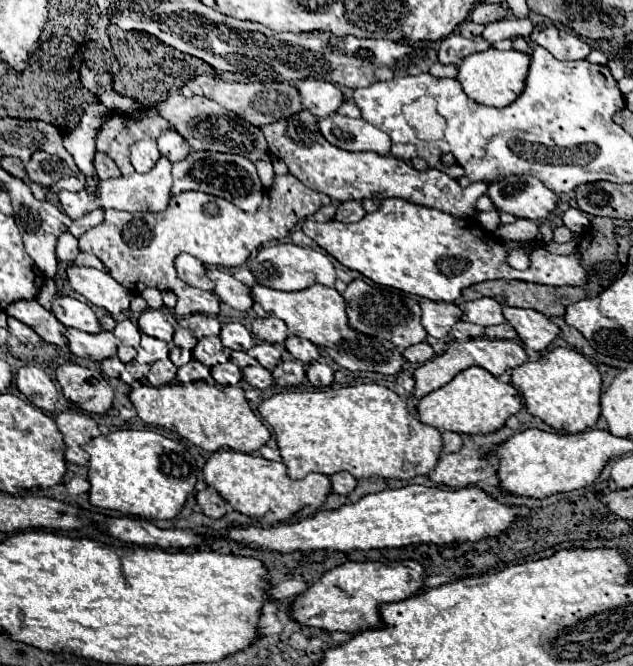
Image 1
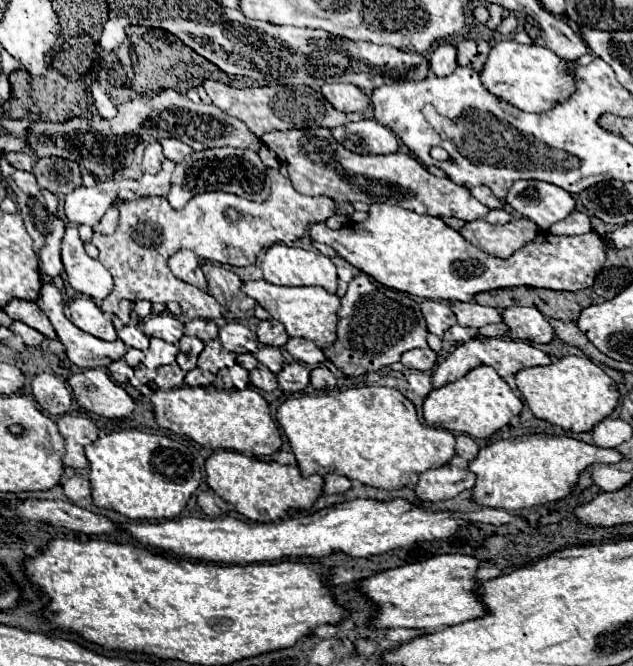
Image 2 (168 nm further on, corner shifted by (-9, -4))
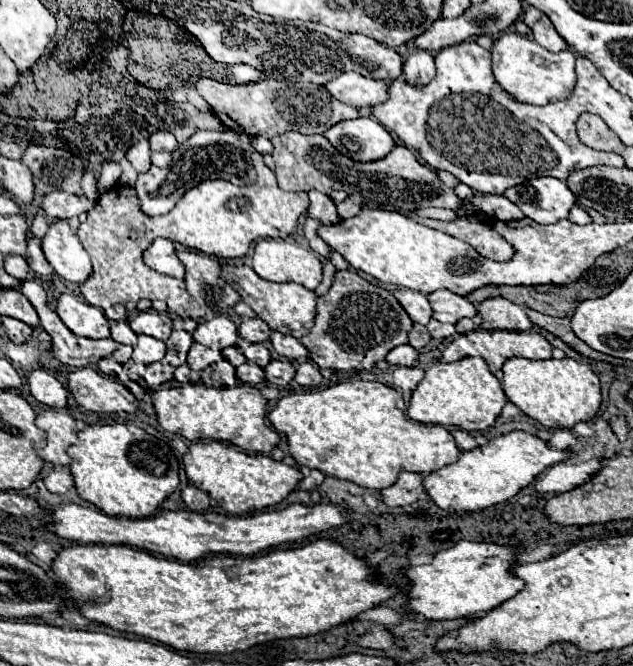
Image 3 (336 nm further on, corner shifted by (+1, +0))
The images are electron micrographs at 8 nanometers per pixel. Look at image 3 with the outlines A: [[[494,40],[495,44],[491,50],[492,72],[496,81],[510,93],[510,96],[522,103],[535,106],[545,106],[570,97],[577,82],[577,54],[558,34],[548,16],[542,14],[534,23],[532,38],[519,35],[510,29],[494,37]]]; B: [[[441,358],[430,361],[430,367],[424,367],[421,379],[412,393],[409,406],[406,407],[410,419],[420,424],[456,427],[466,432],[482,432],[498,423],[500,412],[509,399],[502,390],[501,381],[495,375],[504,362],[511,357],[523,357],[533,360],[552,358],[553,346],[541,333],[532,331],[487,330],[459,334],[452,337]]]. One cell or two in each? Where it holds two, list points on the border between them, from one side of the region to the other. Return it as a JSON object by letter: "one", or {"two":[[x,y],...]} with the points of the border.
{"A":{"two":[[531,39],[553,52],[569,49]]},"B":{"two":[[439,359],[450,362],[463,356],[479,356],[492,374]]}}

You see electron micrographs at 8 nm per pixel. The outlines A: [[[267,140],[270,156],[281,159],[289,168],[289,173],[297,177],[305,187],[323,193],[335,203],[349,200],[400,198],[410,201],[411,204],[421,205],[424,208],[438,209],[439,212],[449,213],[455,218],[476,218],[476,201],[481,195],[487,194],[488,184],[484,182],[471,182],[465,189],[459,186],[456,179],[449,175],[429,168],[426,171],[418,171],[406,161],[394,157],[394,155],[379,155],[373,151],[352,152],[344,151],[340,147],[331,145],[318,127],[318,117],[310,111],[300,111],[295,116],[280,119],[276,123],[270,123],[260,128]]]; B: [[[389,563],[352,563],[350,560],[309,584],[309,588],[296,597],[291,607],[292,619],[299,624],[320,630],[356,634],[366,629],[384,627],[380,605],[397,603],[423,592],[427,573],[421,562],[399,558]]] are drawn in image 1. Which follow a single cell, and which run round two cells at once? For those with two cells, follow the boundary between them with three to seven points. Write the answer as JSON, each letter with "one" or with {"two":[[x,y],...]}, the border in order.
{"A":"one","B":"one"}

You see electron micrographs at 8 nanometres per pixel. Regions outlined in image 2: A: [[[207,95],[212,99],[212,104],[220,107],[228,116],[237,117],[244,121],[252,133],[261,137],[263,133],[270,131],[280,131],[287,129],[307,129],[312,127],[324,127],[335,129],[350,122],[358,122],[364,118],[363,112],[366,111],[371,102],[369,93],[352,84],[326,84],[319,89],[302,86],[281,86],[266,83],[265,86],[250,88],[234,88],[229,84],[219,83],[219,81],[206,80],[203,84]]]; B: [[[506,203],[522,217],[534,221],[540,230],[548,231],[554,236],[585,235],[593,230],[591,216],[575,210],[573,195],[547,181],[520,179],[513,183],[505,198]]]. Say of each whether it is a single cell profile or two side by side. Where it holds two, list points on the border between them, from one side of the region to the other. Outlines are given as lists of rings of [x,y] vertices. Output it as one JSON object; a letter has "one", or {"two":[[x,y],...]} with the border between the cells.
{"A":{"two":[[318,89],[337,110],[341,112],[358,111],[362,113]]},"B":{"two":[[575,210],[562,220],[552,224],[548,230]]}}

